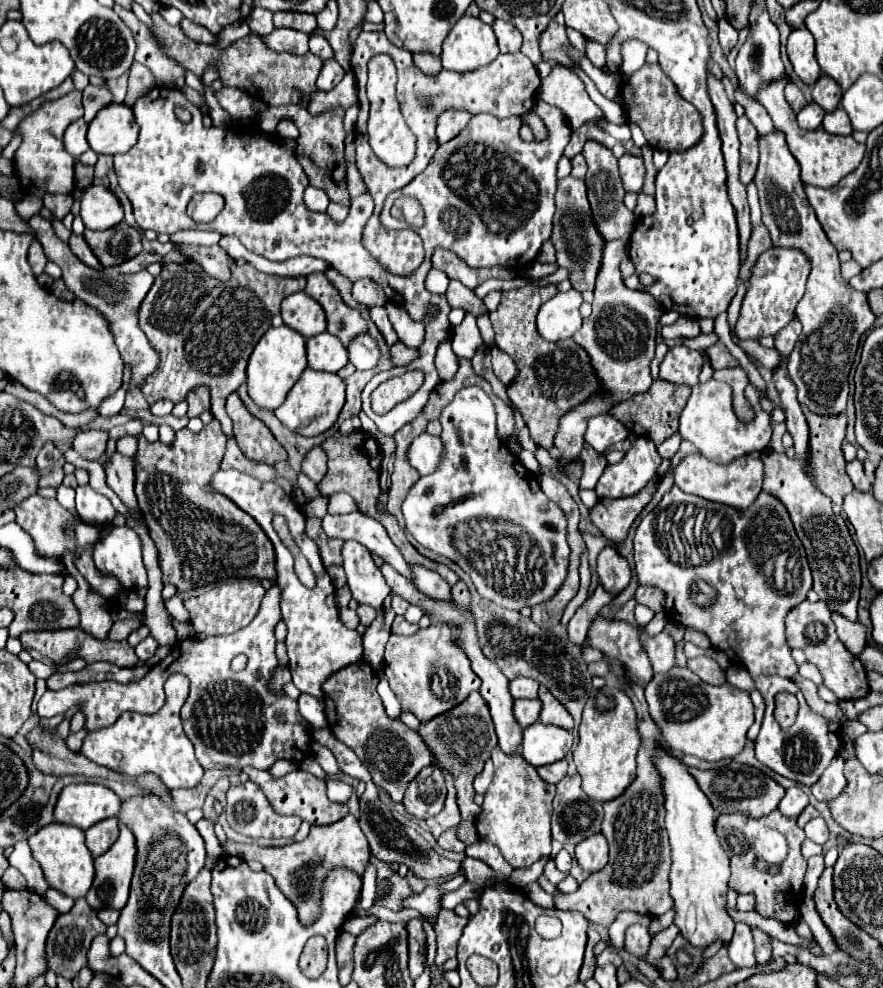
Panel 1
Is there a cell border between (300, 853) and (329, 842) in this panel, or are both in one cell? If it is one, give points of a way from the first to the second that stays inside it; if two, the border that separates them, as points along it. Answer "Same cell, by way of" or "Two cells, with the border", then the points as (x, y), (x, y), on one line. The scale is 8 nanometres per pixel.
Same cell, by way of (312, 845)

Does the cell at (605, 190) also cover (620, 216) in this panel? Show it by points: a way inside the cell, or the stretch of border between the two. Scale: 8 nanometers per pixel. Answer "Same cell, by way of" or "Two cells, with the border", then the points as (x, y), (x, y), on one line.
Same cell, by way of (604, 206)

